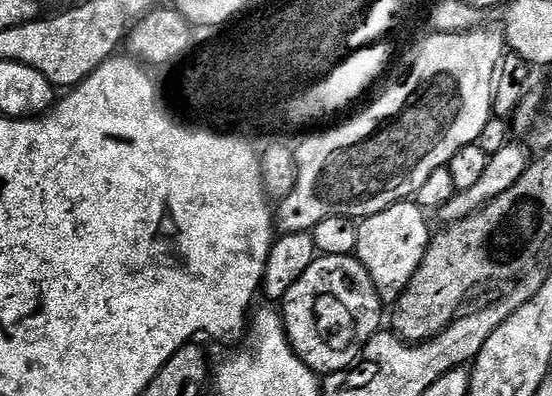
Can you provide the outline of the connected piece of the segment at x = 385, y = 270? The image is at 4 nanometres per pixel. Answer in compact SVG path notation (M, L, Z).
M406 200L396 202L383 212L375 212L375 216L360 219L359 244L355 257L361 261L363 268L367 268L382 303L396 302L397 297L411 282L411 276L419 268L431 237L431 229L429 230L428 224L425 223L425 218L426 211L422 210L416 201Z

